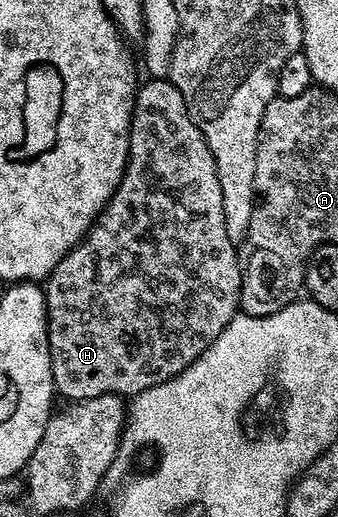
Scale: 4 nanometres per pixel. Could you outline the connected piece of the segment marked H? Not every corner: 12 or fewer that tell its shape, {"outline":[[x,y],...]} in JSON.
{"outline":[[166,77],[45,280],[58,397],[177,377],[239,310],[205,136]]}

